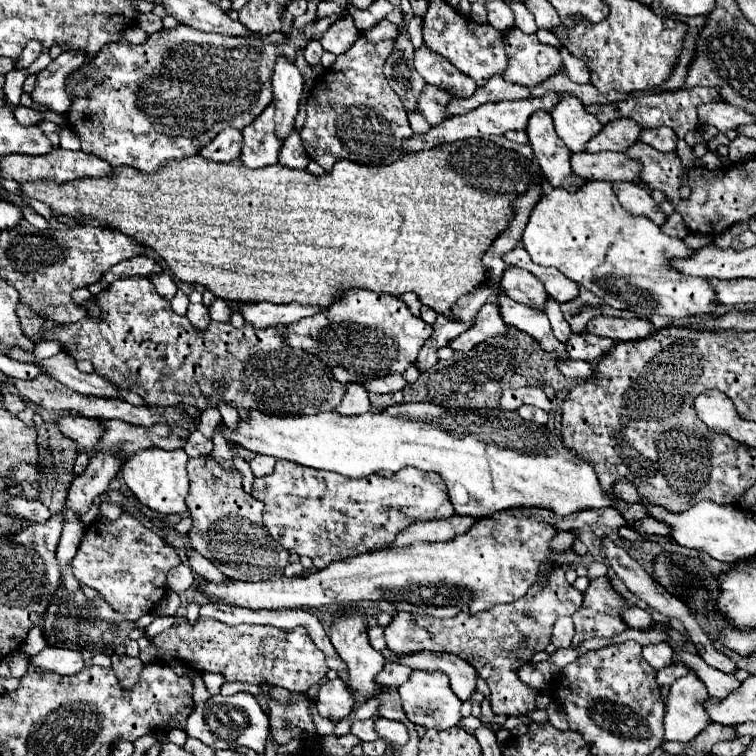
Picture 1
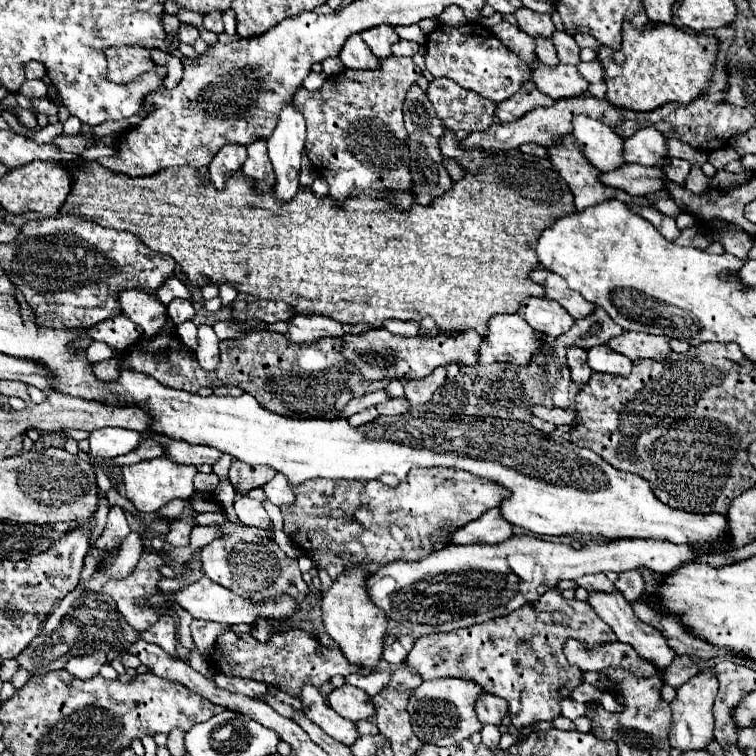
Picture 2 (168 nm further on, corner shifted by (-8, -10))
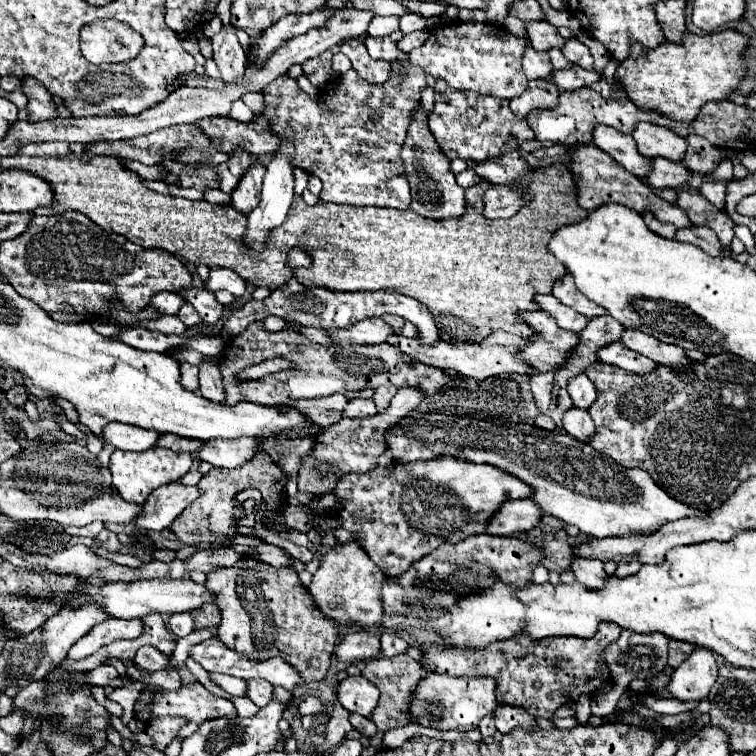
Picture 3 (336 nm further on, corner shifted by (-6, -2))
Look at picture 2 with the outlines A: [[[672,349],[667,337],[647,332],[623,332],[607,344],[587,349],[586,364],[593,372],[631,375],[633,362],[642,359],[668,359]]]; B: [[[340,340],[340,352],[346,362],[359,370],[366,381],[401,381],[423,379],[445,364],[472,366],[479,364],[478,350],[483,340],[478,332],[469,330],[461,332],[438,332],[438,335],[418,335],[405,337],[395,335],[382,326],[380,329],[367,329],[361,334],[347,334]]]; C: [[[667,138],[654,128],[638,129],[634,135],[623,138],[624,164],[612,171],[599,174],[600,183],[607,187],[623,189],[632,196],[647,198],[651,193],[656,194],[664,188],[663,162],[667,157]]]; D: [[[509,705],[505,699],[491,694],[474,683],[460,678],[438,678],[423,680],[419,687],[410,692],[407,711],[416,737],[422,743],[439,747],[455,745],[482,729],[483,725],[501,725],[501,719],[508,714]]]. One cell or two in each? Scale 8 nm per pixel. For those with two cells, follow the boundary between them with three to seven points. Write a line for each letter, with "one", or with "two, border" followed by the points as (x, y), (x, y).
A: two, border (606, 346), (621, 352), (633, 361)
B: one
C: two, border (624, 162), (658, 165), (661, 167)
D: two, border (483, 690), (474, 702), (475, 715), (483, 724)

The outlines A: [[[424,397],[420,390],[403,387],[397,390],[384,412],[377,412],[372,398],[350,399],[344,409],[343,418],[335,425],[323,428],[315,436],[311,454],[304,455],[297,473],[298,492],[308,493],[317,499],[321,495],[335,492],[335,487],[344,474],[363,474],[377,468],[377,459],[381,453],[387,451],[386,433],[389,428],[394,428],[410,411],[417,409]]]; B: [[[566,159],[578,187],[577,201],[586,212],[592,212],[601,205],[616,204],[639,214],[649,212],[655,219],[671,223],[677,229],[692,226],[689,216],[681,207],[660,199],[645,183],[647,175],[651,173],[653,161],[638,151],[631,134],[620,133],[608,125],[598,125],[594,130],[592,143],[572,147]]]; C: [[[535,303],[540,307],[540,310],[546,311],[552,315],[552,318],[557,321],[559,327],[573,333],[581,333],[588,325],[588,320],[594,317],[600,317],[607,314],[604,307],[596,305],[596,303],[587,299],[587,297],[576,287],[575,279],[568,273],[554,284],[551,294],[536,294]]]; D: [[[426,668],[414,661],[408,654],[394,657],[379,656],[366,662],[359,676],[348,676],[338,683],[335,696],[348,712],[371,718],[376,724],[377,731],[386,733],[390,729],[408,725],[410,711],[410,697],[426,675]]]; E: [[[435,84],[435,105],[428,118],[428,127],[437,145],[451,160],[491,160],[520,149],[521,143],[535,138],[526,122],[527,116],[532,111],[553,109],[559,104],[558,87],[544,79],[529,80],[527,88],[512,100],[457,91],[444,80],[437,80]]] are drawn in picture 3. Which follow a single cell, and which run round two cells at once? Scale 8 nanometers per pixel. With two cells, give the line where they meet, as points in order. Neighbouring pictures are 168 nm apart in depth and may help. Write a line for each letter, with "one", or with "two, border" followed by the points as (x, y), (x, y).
A: two, border (377, 412), (375, 416), (343, 417)
B: two, border (592, 143), (629, 172), (644, 180)
C: two, border (551, 294), (570, 307), (588, 319)
D: two, border (361, 673), (378, 689), (378, 700), (371, 712), (371, 717)
E: two, border (509, 100), (509, 108), (519, 117), (525, 118)

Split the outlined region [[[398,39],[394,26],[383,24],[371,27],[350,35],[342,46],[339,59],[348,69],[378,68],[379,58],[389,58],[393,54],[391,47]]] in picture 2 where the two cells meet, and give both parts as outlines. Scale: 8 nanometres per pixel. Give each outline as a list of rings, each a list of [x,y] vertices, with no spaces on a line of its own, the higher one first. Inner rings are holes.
[[[387,24],[371,27],[371,29],[361,31],[359,34],[375,58],[389,58],[393,54],[391,47],[399,39],[396,27]]]
[[[358,33],[350,35],[346,43],[342,46],[339,54],[344,68],[348,69],[374,69],[379,66],[379,58],[371,54],[371,49],[363,42]]]

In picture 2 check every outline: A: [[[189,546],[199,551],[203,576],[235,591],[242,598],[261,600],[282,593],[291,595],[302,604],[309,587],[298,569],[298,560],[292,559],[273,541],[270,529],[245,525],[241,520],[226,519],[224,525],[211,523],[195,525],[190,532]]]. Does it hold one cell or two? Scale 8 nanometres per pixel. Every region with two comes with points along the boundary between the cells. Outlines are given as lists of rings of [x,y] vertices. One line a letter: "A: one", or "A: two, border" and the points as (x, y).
A: two, border (219, 525), (219, 535), (198, 550)

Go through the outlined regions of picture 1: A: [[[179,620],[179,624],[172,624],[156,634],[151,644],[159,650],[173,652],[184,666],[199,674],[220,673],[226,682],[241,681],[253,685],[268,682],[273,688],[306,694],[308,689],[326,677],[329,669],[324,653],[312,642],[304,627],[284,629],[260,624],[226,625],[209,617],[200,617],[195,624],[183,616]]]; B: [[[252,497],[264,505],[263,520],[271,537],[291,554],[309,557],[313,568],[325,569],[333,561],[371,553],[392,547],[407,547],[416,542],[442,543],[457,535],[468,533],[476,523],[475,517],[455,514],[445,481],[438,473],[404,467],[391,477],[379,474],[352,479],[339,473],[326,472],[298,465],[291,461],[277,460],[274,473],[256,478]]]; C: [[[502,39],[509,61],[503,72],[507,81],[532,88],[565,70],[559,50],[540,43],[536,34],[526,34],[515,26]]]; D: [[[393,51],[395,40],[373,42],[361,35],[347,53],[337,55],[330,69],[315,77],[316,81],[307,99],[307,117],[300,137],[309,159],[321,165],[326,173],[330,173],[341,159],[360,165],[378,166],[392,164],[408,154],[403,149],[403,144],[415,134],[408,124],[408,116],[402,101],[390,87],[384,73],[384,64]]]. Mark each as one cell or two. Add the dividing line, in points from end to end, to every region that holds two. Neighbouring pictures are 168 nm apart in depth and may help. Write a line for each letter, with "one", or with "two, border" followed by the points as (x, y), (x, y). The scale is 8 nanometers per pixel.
A: one
B: two, border (455, 514), (447, 517), (416, 520), (404, 528), (395, 537), (391, 545)
C: one
D: one

